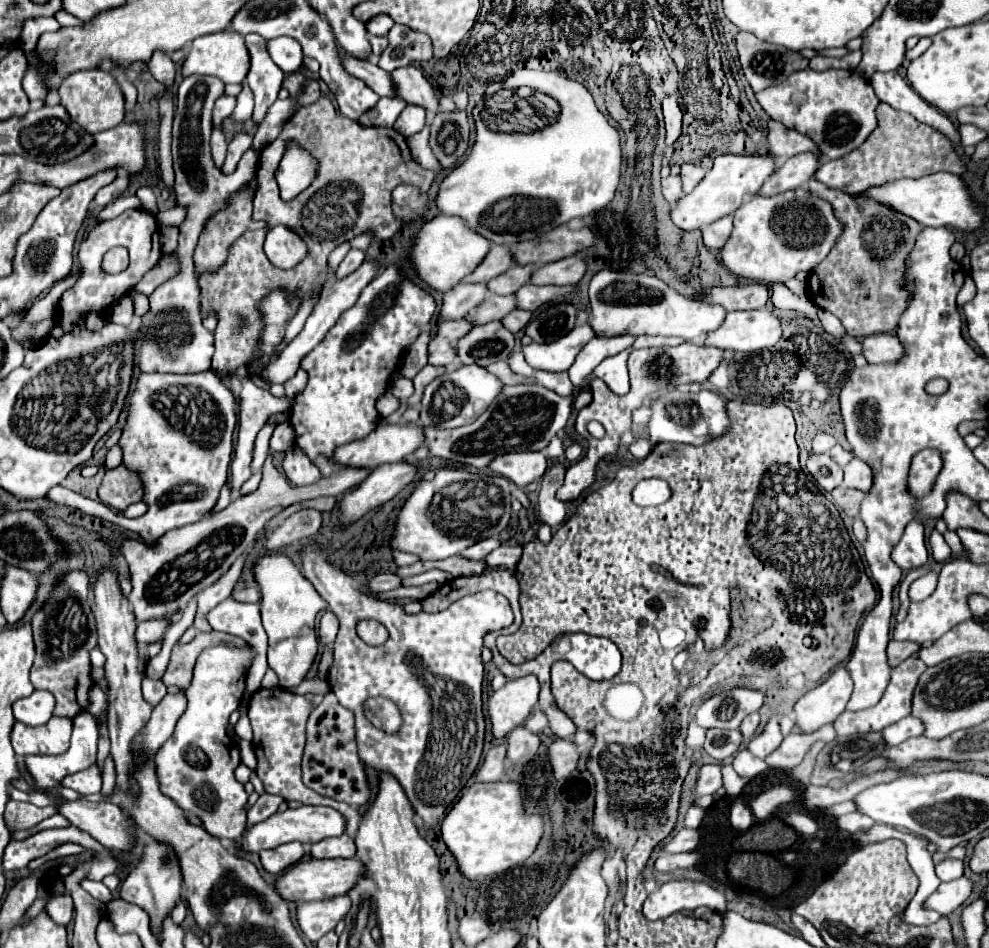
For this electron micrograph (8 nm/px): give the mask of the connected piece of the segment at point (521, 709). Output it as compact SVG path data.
M526 675L510 679L488 699L488 715L492 725L508 725L508 733L522 725L538 701L540 683L536 677Z

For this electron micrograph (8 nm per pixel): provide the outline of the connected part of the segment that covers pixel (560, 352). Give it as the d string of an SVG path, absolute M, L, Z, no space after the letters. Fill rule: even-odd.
M590 325L574 327L570 333L560 337L560 341L550 343L530 343L522 347L522 353L530 367L544 371L568 371L574 363L578 351L594 337Z

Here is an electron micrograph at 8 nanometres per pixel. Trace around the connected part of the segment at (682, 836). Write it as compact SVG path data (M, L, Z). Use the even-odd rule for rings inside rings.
M682 829L672 839L666 841L666 847L668 847L668 853L684 853L684 851L694 851L698 841L700 841L700 831Z

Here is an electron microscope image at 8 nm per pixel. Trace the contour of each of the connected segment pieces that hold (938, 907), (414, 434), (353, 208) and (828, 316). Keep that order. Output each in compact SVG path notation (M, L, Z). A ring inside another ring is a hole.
M966 877L940 883L940 887L928 897L928 901L924 901L924 909L938 911L940 915L948 915L968 899L970 891L972 891L972 883Z
M396 423L396 425L378 425L368 437L360 441L352 441L348 445L340 445L336 453L332 453L332 463L342 467L364 467L364 469L376 469L384 463L398 463L408 459L420 445L424 443L422 427L416 423Z
M320 97L316 103L298 109L284 125L282 133L276 141L268 143L260 151L258 169L256 169L256 195L254 195L254 211L252 219L264 219L266 227L272 229L276 225L284 225L296 231L308 245L306 257L292 269L274 267L266 253L262 251L262 243L266 237L266 229L242 233L236 239L236 245L228 249L228 261L216 273L200 273L202 287L202 317L210 309L216 311L218 327L216 335L216 353L212 359L212 369L216 373L232 373L240 365L250 363L252 351L260 343L260 321L256 315L256 303L276 287L286 287L298 297L310 297L322 289L322 285L332 277L328 271L328 255L332 249L342 245L348 239L364 233L364 223L370 223L370 231L376 231L376 239L390 239L396 231L400 231L402 221L392 213L392 189L398 185L414 185L420 191L428 191L434 173L424 169L410 153L406 139L394 129L382 127L366 127L358 125L358 121L348 119L340 113L328 97ZM316 131L320 133L320 145L312 145L308 135ZM284 141L296 141L304 145L316 163L320 165L320 173L316 173L316 181L300 197L292 201L284 201L280 197L280 189L276 185L276 165L280 165L280 157L284 157Z
M819 309L818 311L818 319L822 321L822 325L824 325L824 329L828 331L828 333L832 333L834 337L842 337L844 335L844 329L842 329L842 325L840 325L840 321L836 321L836 317L832 315L832 313L828 313L828 311L822 311Z

